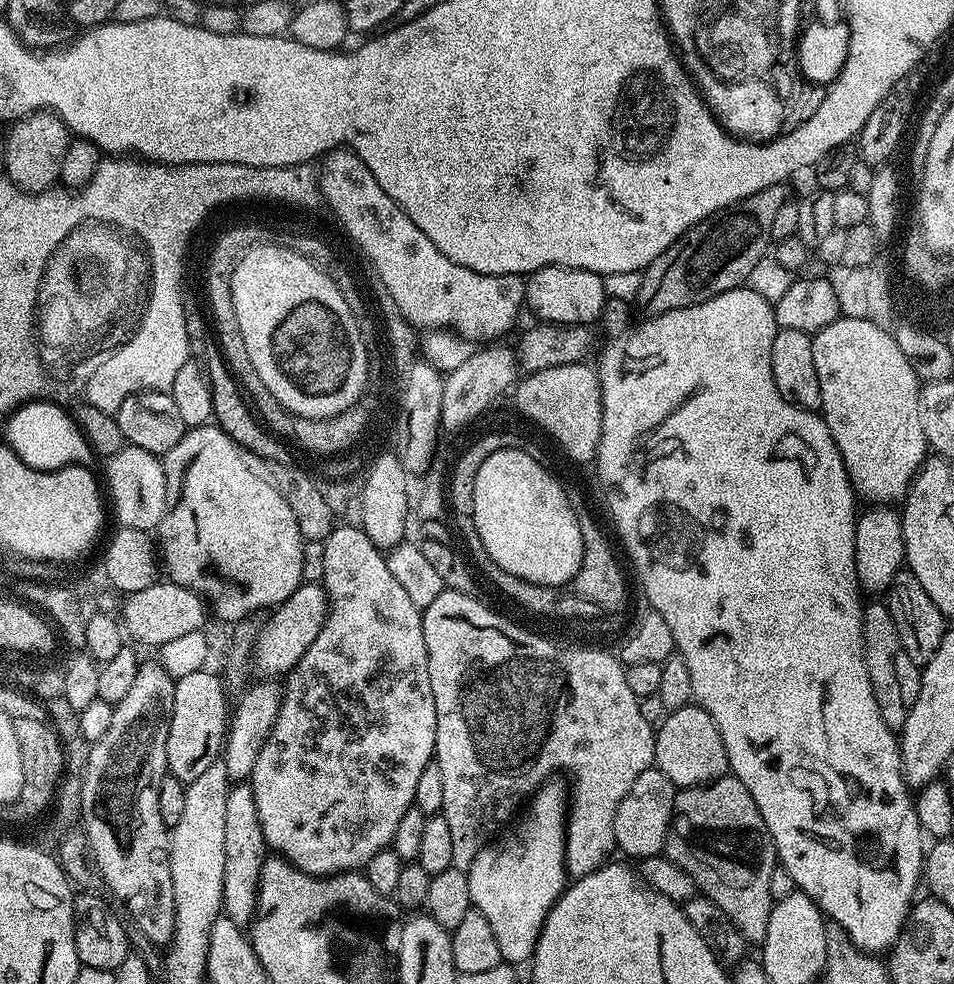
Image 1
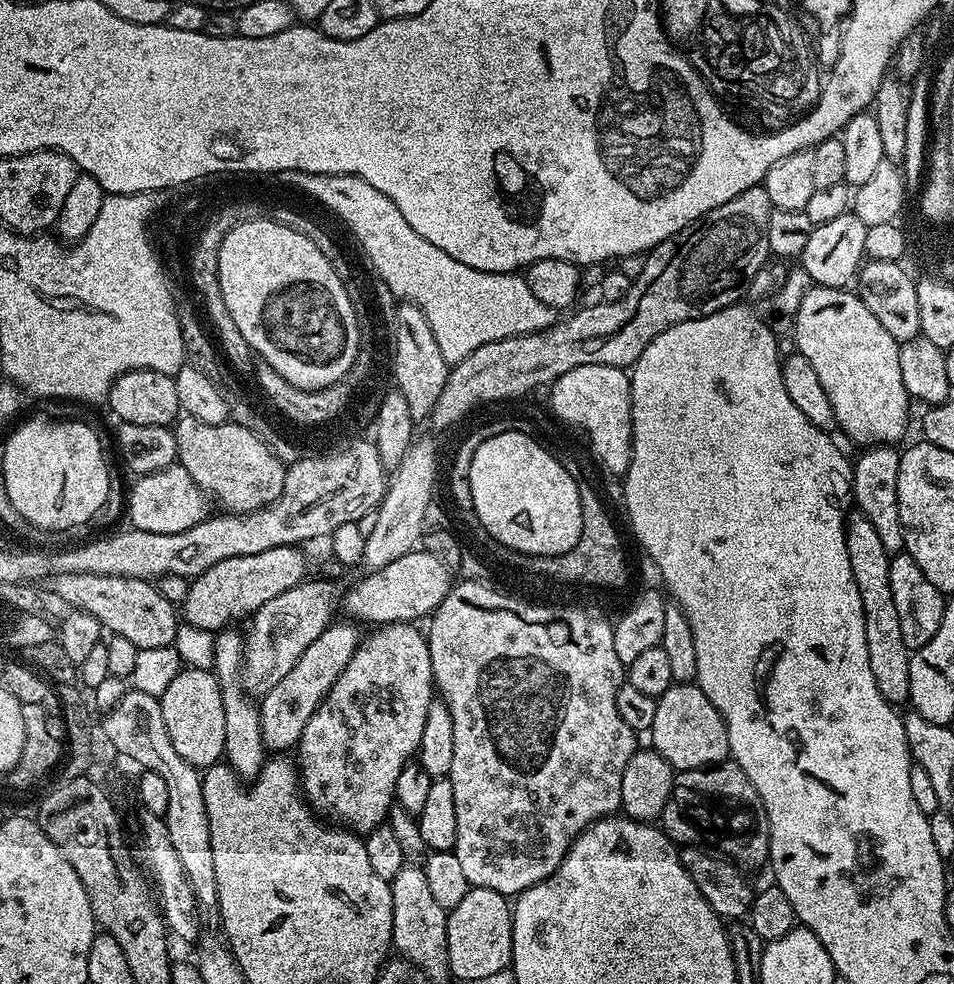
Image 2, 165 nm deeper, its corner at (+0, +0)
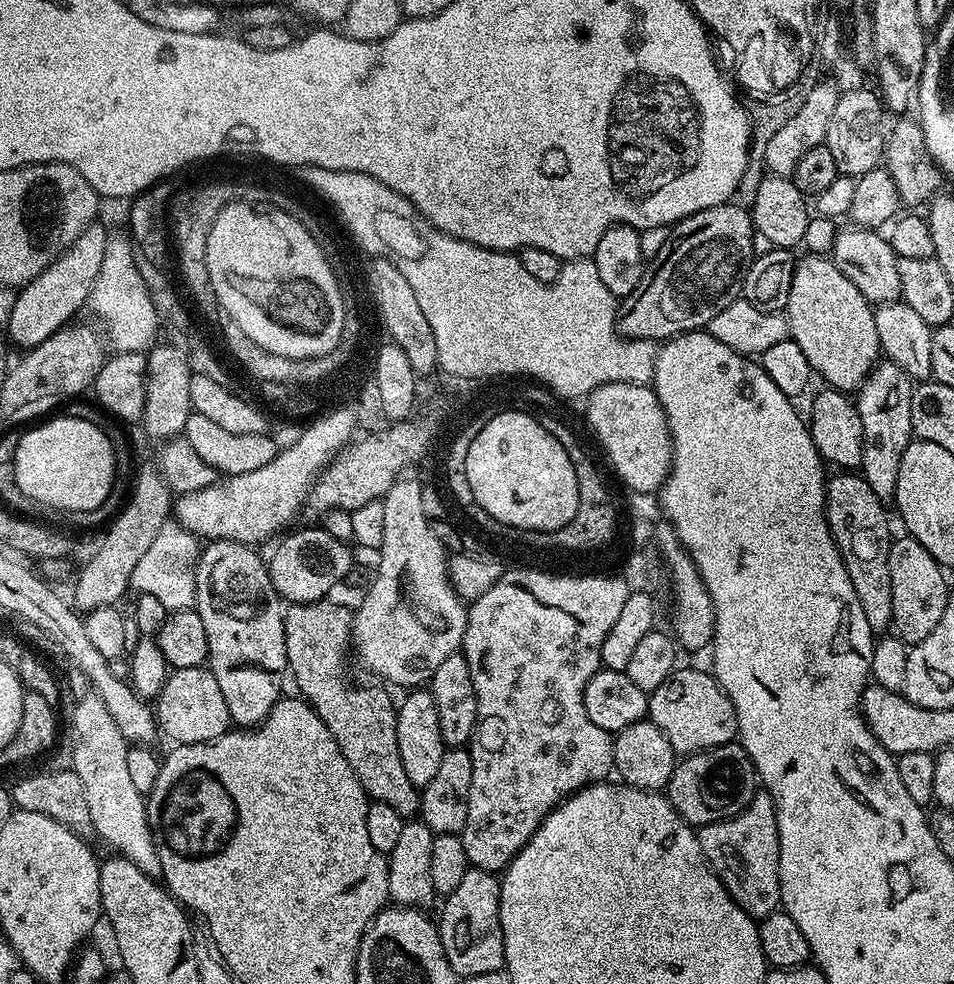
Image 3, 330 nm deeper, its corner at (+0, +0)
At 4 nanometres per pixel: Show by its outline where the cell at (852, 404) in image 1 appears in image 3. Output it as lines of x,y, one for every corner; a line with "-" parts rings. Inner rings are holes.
808,254
796,265
786,319
790,338
802,346
813,373
838,392
855,393
881,359
873,305
824,254

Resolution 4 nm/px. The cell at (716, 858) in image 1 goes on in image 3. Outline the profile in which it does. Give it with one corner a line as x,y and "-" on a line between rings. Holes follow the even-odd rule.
733,742
685,755
672,772
666,795
686,823
699,826
737,816
751,804
757,791
756,767
750,762
744,747

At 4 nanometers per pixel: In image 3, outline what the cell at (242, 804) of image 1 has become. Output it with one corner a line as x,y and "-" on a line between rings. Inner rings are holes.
214,540
203,545
202,551
196,561
196,602
194,610
202,618
202,626
206,630
206,646
208,647
207,667
214,674
214,679
222,690
222,698
226,698
226,710
230,710
232,724
247,730
255,728
257,724
264,721
270,714
270,710
282,698
280,692
280,683
283,682
284,676
289,675
288,659
286,658
286,638
284,637
284,614
285,609
282,607
280,595
274,590
272,579
268,573
268,565
265,557
259,556
255,547
246,544
235,544
232,540

